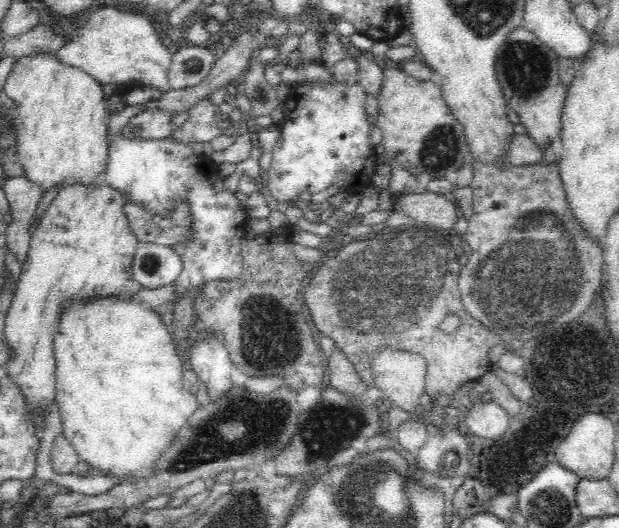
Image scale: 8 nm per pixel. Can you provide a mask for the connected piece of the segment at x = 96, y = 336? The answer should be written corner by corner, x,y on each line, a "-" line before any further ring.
71,294
63,296
60,302
60,318
57,319
53,336
53,350
55,359
55,399
59,405
60,419
63,425
62,434
74,446
84,467
93,467
98,474
119,474
124,478
141,478
149,476
153,470
159,454
169,446
171,438
187,418
197,410
197,401
183,385
181,385
182,371
185,367
182,356
174,345
169,329
160,319
160,315
149,306
143,304
137,297
127,298
117,294
91,294
87,298
82,295

